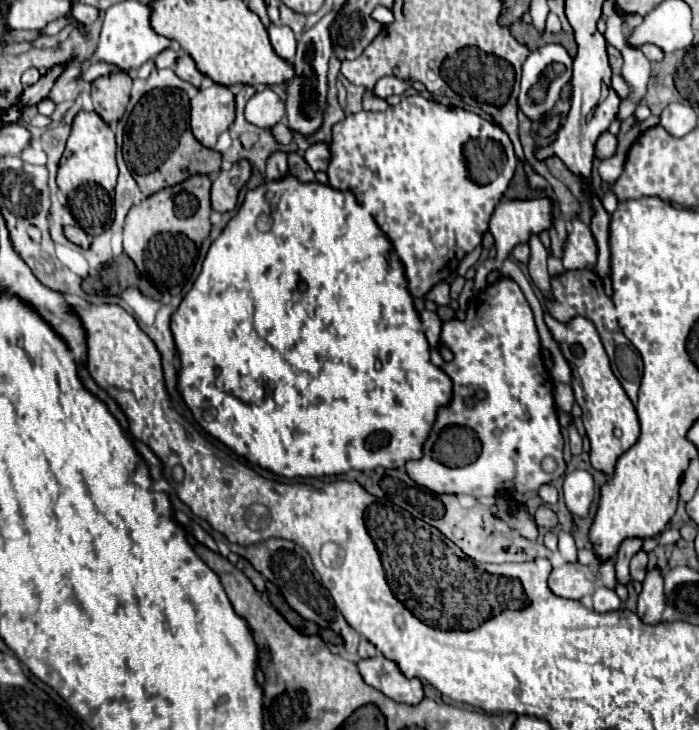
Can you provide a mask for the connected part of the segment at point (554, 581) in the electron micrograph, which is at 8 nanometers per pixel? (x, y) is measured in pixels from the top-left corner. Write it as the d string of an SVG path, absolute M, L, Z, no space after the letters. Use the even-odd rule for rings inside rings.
M578 562L564 564L562 568L554 568L548 586L556 596L570 598L570 600L582 600L584 596L594 594L596 590L596 574Z

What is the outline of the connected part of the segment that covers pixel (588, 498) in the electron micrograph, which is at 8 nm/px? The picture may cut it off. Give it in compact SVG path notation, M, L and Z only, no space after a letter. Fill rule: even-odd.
M574 470L564 476L562 486L564 502L570 514L576 518L586 518L590 512L590 506L594 502L594 480L592 474L586 470Z

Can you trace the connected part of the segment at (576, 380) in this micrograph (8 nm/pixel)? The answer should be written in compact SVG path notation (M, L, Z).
M544 314L544 322L550 328L554 340L560 344L560 350L572 368L574 396L584 412L582 421L586 426L586 434L588 434L590 446L592 446L589 453L590 462L596 470L604 472L606 476L612 476L616 460L630 446L634 446L640 436L638 414L636 414L630 398L626 398L622 384L614 376L614 372L610 368L610 360L606 356L606 350L604 350L600 336L590 320L578 316L578 318L570 320L568 324L562 324L562 322L554 320L550 314Z

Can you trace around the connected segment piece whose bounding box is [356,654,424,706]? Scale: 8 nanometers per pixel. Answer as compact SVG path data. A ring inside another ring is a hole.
M382 654L360 660L356 666L358 666L358 672L364 678L364 682L368 686L374 686L376 690L384 692L388 698L410 704L410 706L416 706L424 700L424 690L422 690L420 680L406 678L400 672L400 668L392 660L384 658Z

